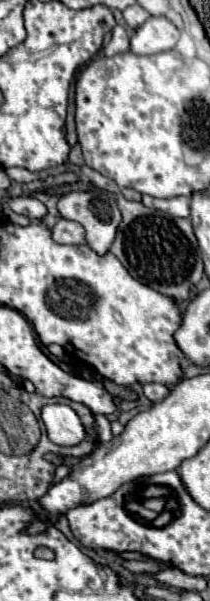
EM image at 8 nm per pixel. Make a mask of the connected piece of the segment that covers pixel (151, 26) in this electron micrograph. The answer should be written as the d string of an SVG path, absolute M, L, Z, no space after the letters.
M149 17L131 37L135 55L155 55L171 51L179 41L179 29L167 17Z

